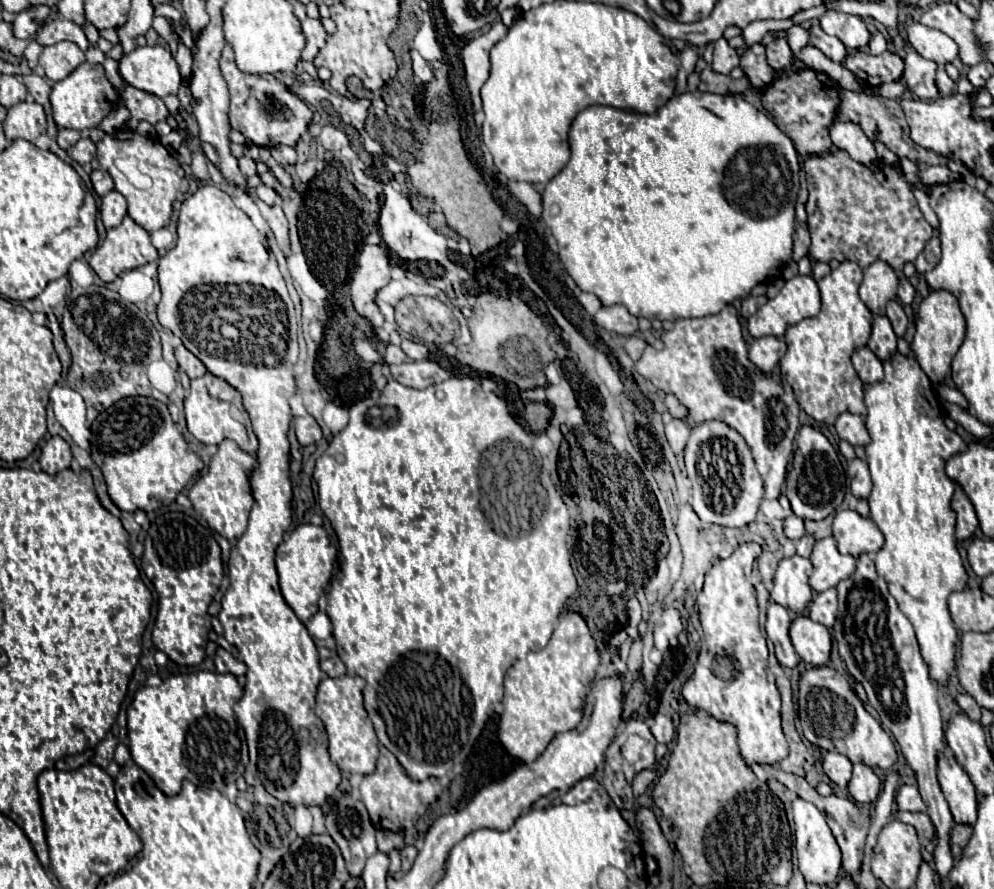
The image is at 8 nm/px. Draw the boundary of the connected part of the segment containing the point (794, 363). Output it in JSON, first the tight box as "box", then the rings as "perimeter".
{"box":[780,262,872,424],"perimeter":[[[842,262],[836,270],[832,270],[828,276],[824,276],[818,282],[820,296],[822,296],[822,310],[814,318],[806,318],[800,324],[794,324],[786,330],[784,340],[788,344],[786,356],[780,360],[780,370],[782,378],[792,386],[794,396],[800,404],[800,408],[812,416],[818,422],[824,424],[834,424],[836,418],[842,412],[866,416],[866,406],[864,406],[864,384],[858,378],[854,366],[852,366],[852,354],[866,346],[872,330],[872,312],[866,308],[866,304],[858,296],[858,288],[862,282],[862,268],[856,262]]]}

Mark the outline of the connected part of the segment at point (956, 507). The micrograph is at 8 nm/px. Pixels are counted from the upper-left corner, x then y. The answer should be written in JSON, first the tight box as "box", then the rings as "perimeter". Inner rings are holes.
{"box":[950,486,978,540],"perimeter":[[[960,486],[954,490],[950,508],[956,512],[956,538],[968,540],[974,534],[974,530],[978,528],[978,518],[976,518],[974,506],[970,504],[970,500],[966,498],[966,494]]]}

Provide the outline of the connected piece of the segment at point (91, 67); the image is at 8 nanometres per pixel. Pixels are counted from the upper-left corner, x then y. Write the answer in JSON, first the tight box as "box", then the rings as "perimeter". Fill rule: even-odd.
{"box":[50,62,120,130],"perimeter":[[[82,62],[68,78],[62,82],[56,82],[52,86],[50,102],[52,102],[52,114],[54,122],[60,128],[72,128],[72,130],[84,130],[84,128],[98,128],[98,124],[112,112],[116,106],[120,94],[106,78],[106,72],[102,64],[90,64]]]}

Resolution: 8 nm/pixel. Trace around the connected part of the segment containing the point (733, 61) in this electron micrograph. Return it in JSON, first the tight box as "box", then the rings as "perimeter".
{"box":[712,37,738,74],"perimeter":[[[724,37],[718,38],[714,42],[714,60],[712,60],[712,70],[720,74],[730,74],[732,68],[738,66],[738,52],[728,46]]]}

